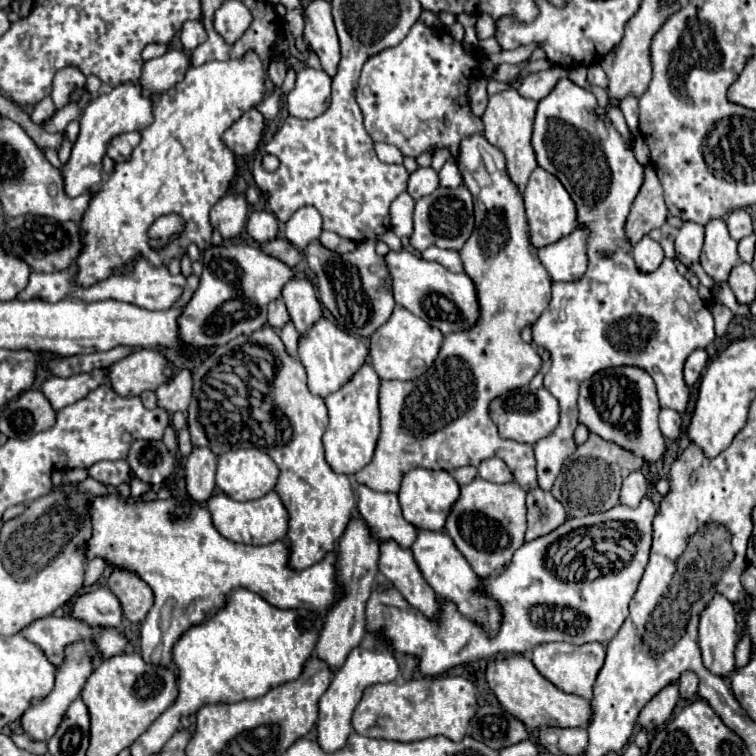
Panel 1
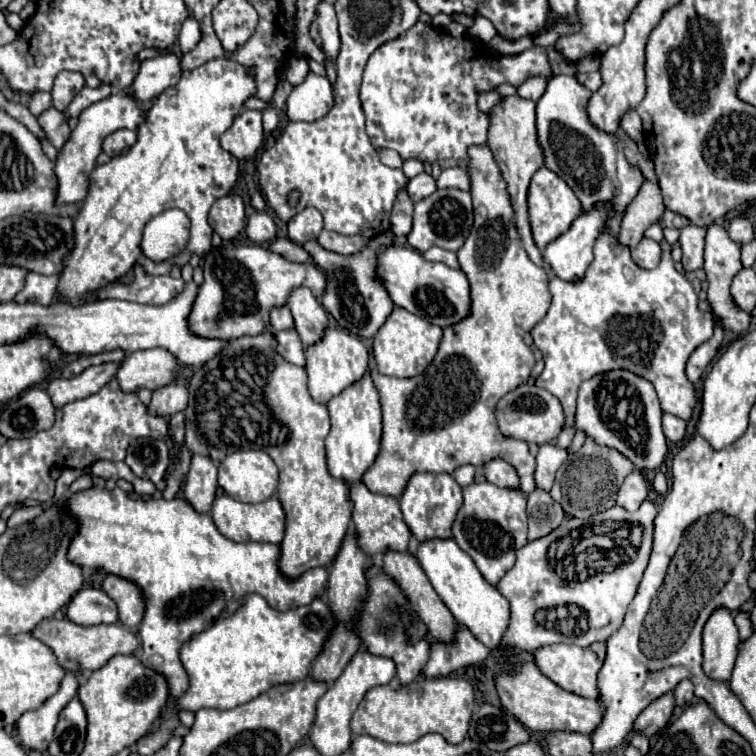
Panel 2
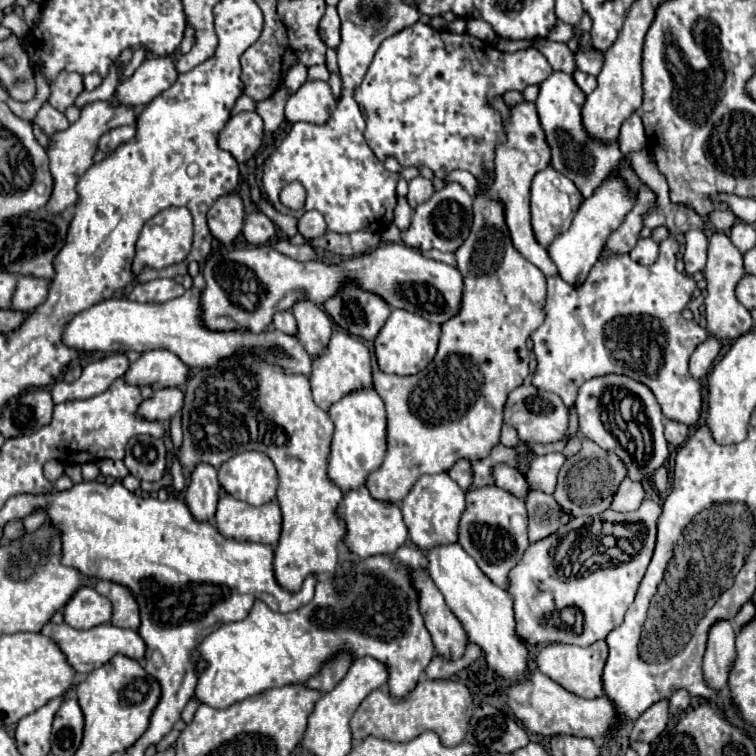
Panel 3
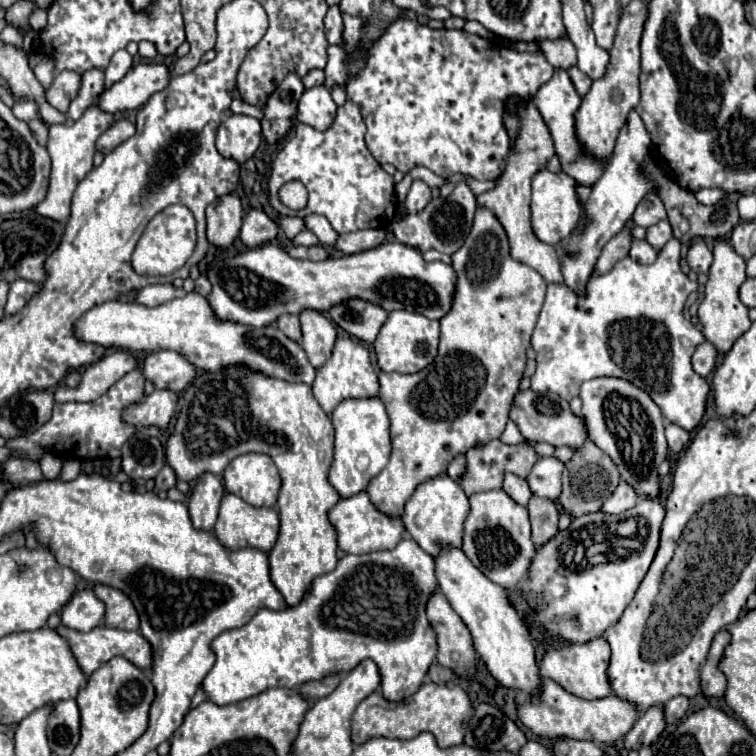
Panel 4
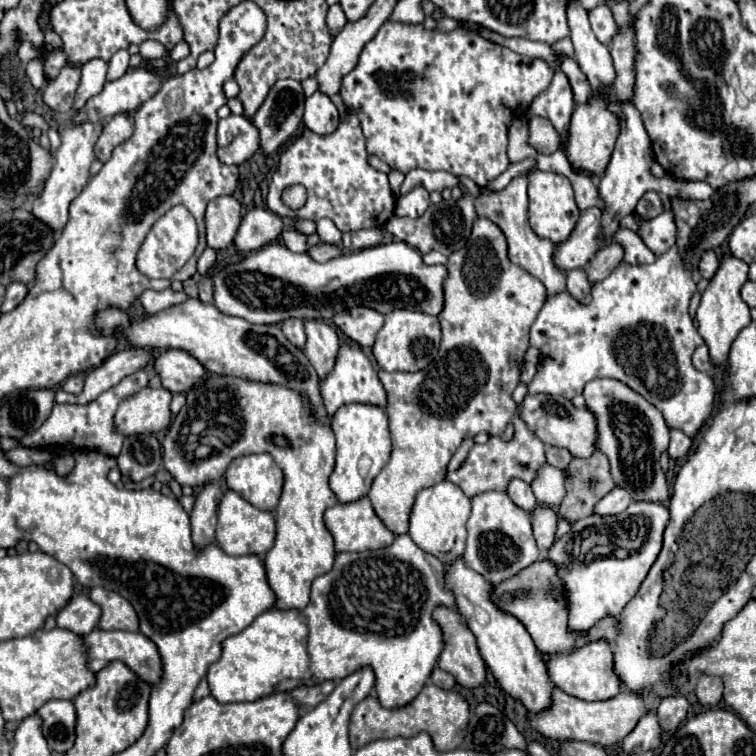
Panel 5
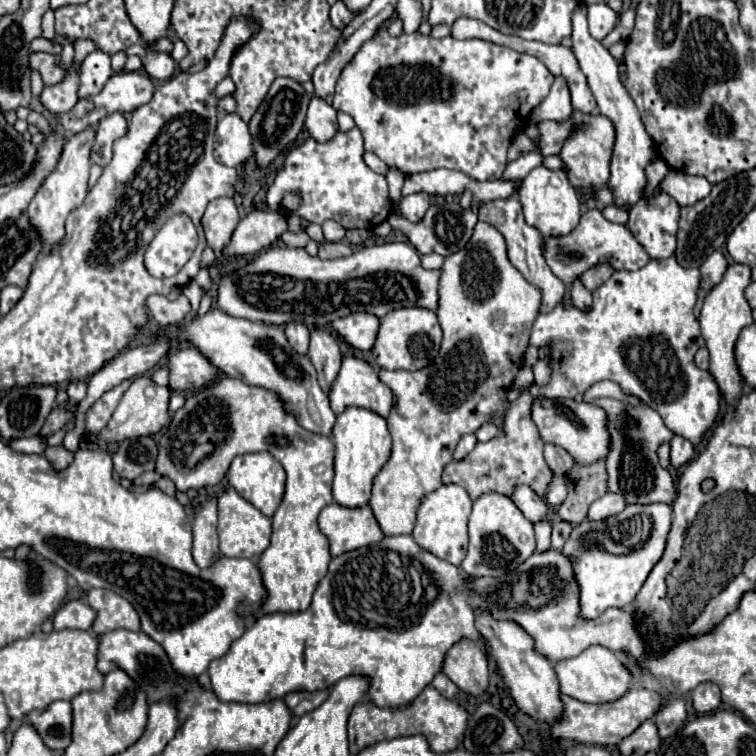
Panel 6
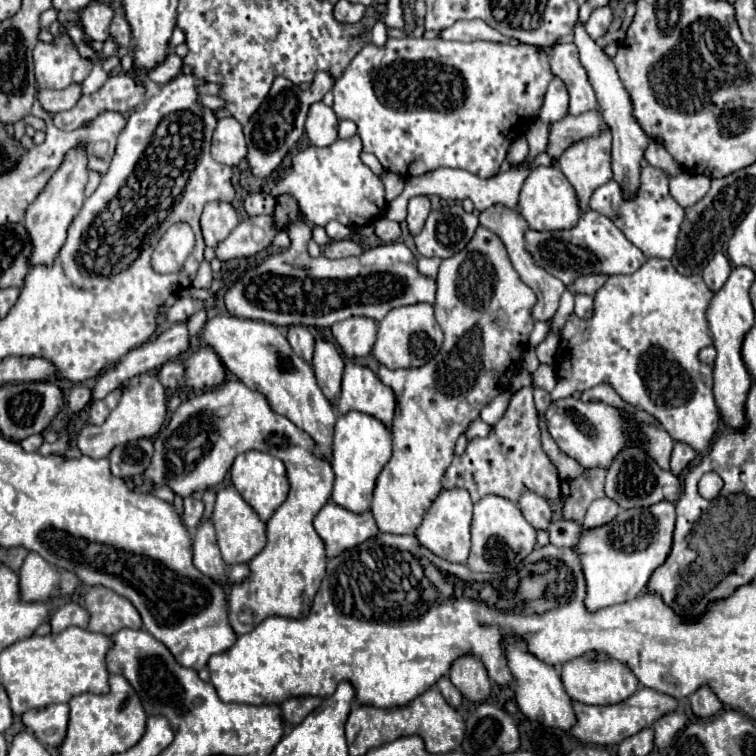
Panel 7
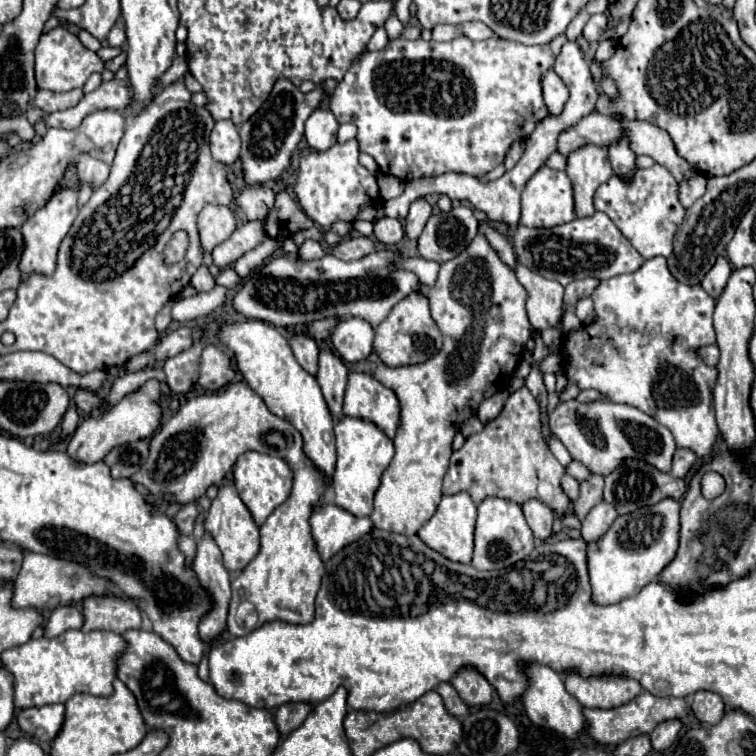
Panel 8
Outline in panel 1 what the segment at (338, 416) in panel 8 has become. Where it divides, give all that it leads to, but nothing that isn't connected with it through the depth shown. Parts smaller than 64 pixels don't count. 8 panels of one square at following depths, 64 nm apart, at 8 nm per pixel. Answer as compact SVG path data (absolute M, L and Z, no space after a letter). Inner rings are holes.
M304 278L290 280L284 286L282 300L290 312L296 330L302 336L308 332L308 328L312 328L322 318L322 306L318 302L316 288L314 284L310 284L310 280Z

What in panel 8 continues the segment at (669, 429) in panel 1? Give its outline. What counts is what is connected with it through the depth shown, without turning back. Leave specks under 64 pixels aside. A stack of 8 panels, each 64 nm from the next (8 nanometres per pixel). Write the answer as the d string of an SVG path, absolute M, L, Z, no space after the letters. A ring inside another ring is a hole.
M678 448L676 456L674 456L674 464L672 464L672 474L676 478L684 478L692 470L694 462L696 462L696 454L692 450Z

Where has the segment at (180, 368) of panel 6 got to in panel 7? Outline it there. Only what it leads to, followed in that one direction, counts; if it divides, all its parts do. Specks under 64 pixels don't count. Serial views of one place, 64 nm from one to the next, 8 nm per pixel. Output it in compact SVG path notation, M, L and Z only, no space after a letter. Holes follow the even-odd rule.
M202 346L198 352L186 354L186 386L194 390L216 388L226 380L226 368L214 348Z

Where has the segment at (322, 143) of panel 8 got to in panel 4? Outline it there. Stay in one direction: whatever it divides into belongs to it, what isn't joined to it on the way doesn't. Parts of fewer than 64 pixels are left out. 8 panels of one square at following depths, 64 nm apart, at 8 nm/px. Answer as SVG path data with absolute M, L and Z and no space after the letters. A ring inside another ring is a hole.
M324 86L310 88L298 102L298 122L304 122L320 132L328 130L336 116L336 104Z

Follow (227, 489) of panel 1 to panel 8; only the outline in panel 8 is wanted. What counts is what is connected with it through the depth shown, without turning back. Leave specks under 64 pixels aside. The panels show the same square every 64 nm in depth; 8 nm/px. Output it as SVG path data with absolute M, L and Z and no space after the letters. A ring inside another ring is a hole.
M244 452L238 458L238 462L234 464L234 484L240 490L240 498L246 504L246 508L250 510L250 514L258 526L264 524L264 520L270 516L270 512L288 498L288 494L292 490L292 482L294 482L292 468L288 466L286 460L276 458L276 456L268 456L268 454L260 454L260 452Z

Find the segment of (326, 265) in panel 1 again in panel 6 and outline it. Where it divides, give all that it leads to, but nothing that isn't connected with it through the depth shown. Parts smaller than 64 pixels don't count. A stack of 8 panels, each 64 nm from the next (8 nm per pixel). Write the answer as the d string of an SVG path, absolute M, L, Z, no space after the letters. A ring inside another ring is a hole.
M356 312L352 316L346 316L346 318L332 322L334 332L348 346L352 346L354 350L360 350L360 352L372 350L372 346L376 342L378 326L380 326L380 320L372 314L366 314L366 312Z

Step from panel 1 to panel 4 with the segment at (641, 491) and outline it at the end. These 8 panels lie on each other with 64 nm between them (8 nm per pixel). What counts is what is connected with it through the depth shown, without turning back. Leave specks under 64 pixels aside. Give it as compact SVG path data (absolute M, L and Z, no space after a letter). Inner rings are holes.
M620 482L618 488L612 492L612 496L602 504L602 512L604 514L620 514L626 512L628 508L632 508L636 504L636 492L632 486Z

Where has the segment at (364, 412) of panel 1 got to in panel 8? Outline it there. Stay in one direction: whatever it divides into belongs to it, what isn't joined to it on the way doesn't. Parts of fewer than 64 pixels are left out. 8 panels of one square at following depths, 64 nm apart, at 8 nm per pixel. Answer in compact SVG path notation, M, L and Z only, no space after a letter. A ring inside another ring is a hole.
M350 416L342 418L336 424L334 434L336 434L336 448L338 448L338 462L332 478L334 502L336 506L348 510L358 518L370 516L374 510L374 494L380 486L382 474L394 458L394 444L374 424L364 422L360 418L350 418Z

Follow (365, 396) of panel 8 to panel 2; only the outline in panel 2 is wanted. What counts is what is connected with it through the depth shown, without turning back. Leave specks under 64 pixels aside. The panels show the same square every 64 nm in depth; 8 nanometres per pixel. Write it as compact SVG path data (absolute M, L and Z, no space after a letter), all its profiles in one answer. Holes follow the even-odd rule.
M326 328L324 338L318 344L312 344L306 350L306 372L308 372L308 388L316 402L328 404L334 396L338 396L344 388L352 386L360 378L368 374L368 350L358 336L348 332Z

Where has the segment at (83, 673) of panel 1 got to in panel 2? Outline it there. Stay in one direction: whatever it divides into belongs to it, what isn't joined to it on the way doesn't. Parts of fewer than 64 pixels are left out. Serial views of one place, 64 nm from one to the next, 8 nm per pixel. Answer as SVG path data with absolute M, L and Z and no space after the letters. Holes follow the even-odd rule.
M68 672L60 684L60 690L54 696L50 696L38 710L26 712L18 720L18 738L20 738L20 746L26 752L32 752L32 750L46 752L48 750L58 714L68 704L68 700L74 698L76 688L78 688L76 678L74 674Z

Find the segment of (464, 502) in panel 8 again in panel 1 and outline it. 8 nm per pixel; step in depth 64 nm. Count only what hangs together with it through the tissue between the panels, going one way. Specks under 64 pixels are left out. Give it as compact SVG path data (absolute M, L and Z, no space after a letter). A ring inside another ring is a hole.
M416 468L404 474L400 492L400 506L404 512L404 518L416 526L416 530L430 530L430 532L444 532L446 528L446 518L452 512L456 500L460 498L460 486L458 482L444 470L424 470L424 468Z

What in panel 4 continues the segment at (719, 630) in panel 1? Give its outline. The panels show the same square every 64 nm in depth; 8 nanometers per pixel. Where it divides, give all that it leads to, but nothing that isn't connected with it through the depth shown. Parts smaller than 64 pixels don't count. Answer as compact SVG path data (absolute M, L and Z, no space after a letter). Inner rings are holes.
M720 630L716 634L716 640L710 646L706 664L700 668L700 686L702 686L702 696L706 696L706 698L722 698L724 690L726 690L726 678L716 668L716 664L720 660L720 652L724 650L724 644L728 644L728 632Z

